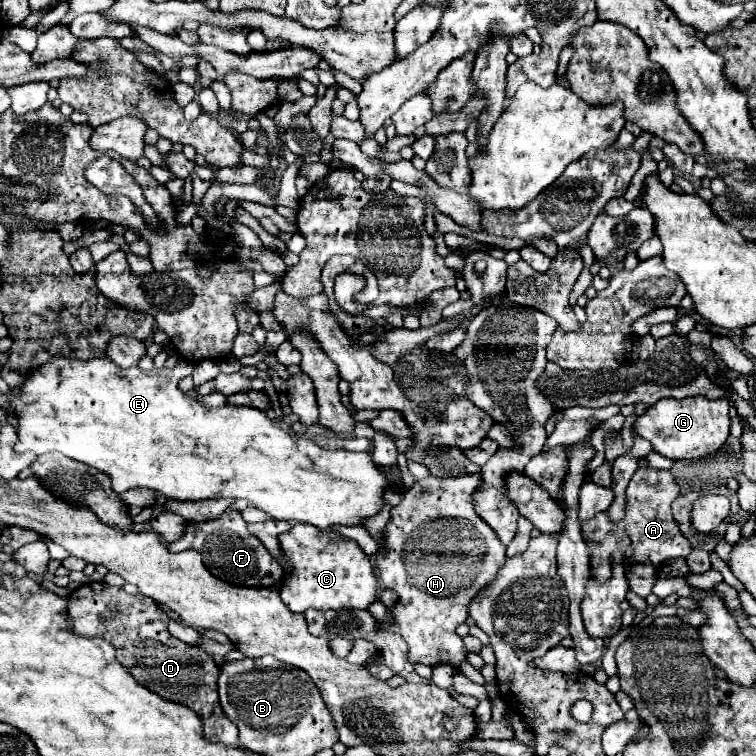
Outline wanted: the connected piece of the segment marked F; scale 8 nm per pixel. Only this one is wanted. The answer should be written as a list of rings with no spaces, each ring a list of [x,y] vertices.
[[[222,515],[220,519],[208,521],[208,523],[190,523],[186,527],[186,533],[180,541],[174,541],[168,545],[170,551],[184,551],[184,549],[196,549],[202,553],[204,565],[210,569],[212,575],[228,581],[228,583],[236,583],[236,585],[244,585],[244,587],[258,587],[258,585],[266,585],[266,587],[274,587],[284,571],[278,565],[278,561],[266,551],[266,547],[260,543],[260,539],[256,539],[254,535],[246,533],[246,535],[238,535],[236,533],[236,521],[230,515]]]

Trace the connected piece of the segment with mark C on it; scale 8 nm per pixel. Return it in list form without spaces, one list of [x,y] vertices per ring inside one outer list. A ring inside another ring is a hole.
[[[294,523],[292,529],[280,535],[280,547],[292,565],[292,573],[288,583],[280,589],[284,605],[294,613],[304,613],[306,609],[366,609],[370,603],[378,599],[378,577],[372,567],[370,557],[360,549],[360,545],[352,539],[342,537],[336,531],[320,531],[308,523]]]

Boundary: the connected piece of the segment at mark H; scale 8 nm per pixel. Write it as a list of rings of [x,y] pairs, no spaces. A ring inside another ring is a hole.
[[[480,475],[462,477],[428,477],[406,491],[402,503],[392,509],[392,519],[386,527],[386,551],[376,553],[376,567],[382,577],[384,587],[398,593],[398,603],[390,609],[396,625],[380,625],[388,631],[398,631],[410,647],[410,663],[440,665],[448,663],[454,669],[466,659],[466,649],[462,637],[456,635],[456,627],[468,619],[468,601],[472,595],[486,587],[496,577],[496,571],[504,565],[506,547],[500,543],[498,535],[472,511],[472,491],[480,485]]]

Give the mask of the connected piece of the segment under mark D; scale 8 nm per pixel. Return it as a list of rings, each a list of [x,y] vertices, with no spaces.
[[[104,581],[86,583],[68,595],[68,615],[74,621],[74,633],[82,637],[108,639],[120,649],[120,663],[132,671],[132,675],[150,691],[164,699],[182,703],[194,709],[204,719],[204,735],[208,741],[220,741],[238,745],[238,729],[222,713],[218,703],[218,665],[214,659],[168,633],[170,617],[146,595],[130,595],[120,587],[112,587]]]

